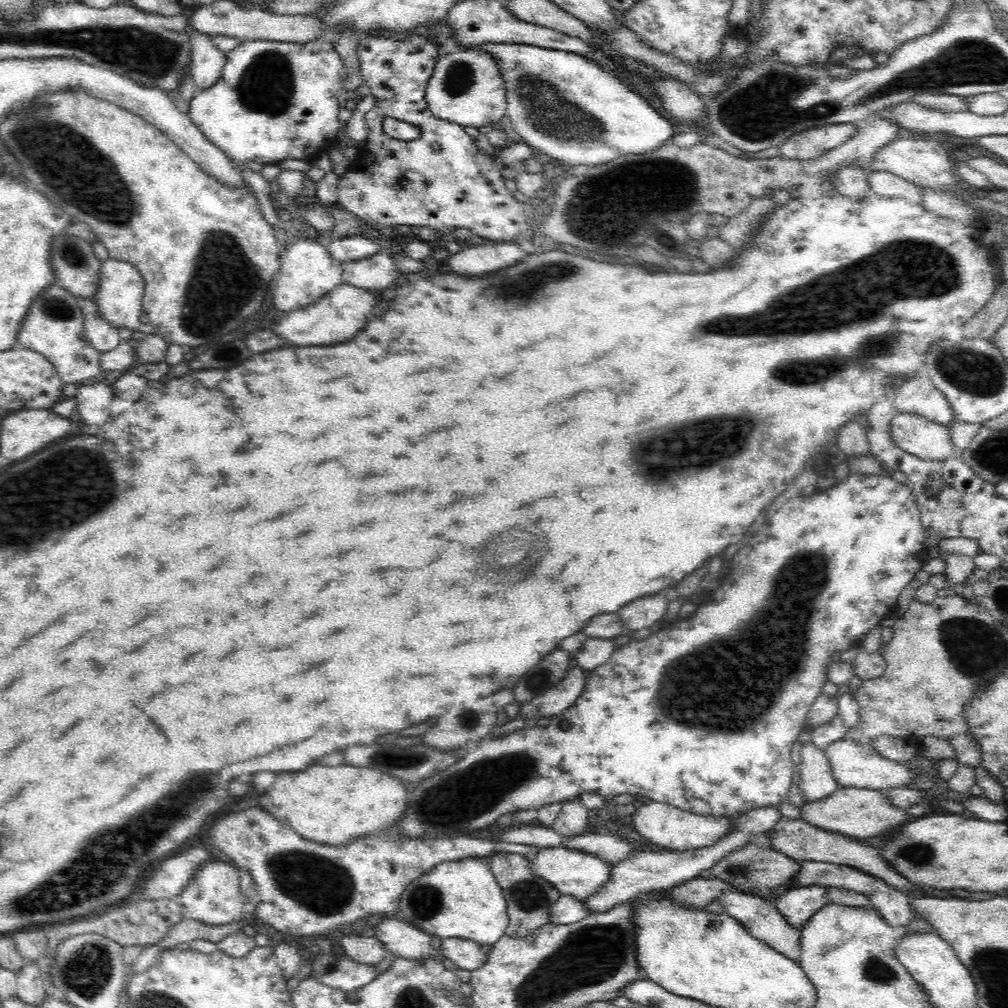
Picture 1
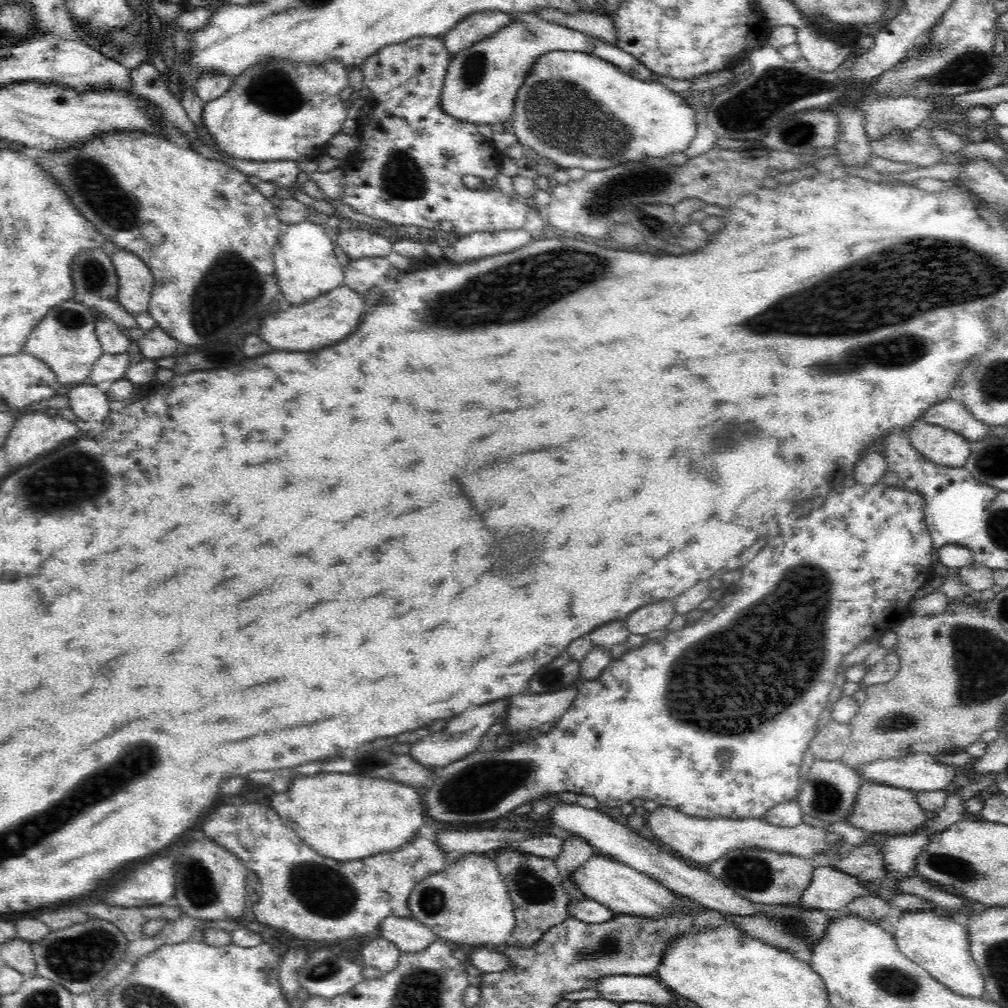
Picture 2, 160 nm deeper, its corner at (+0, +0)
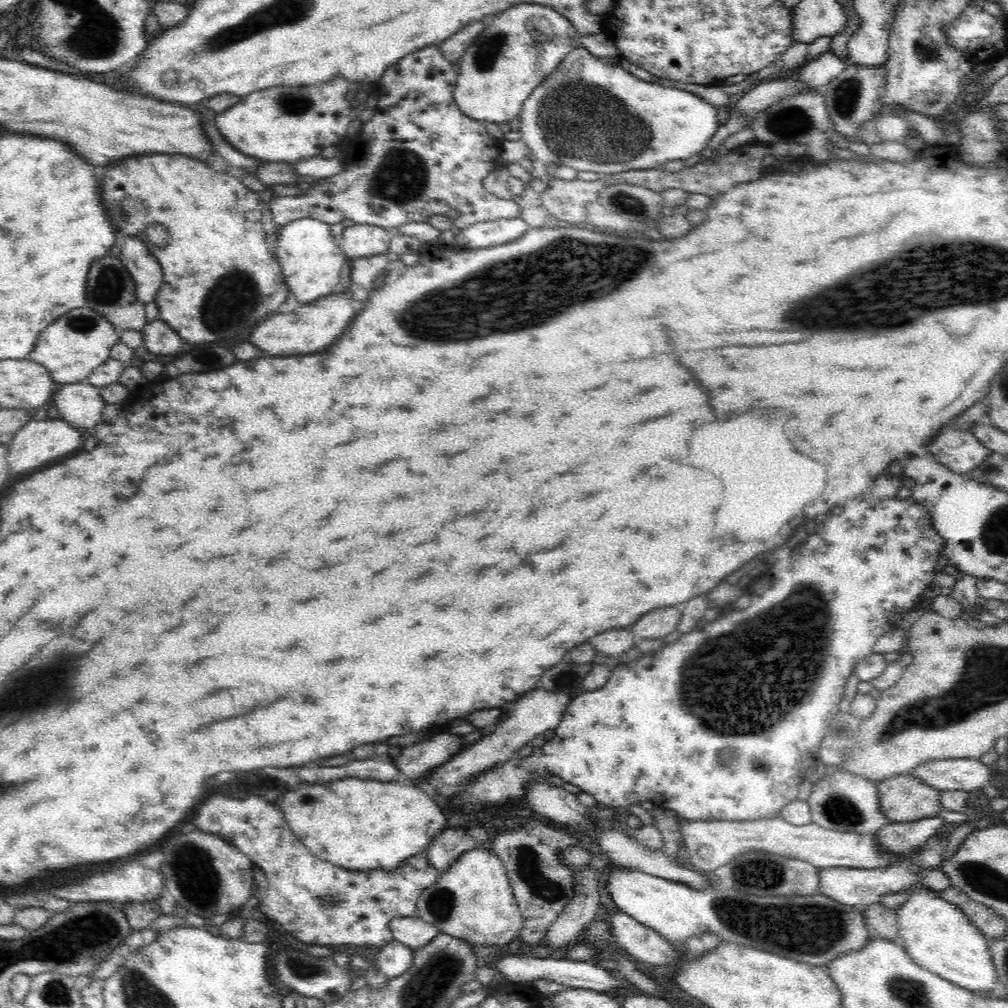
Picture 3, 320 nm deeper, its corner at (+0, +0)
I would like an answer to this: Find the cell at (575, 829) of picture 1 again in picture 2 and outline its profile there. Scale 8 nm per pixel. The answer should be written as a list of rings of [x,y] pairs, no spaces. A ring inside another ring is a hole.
[[[561,833],[563,836],[562,854],[554,859],[555,868],[563,880],[563,887],[567,893],[569,902],[575,900],[588,900],[588,895],[584,895],[578,885],[572,881],[572,875],[586,860],[590,860],[596,853],[596,849],[586,840],[576,835]]]

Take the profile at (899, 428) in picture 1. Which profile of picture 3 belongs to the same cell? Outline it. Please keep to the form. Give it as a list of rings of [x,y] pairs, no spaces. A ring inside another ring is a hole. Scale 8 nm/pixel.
[[[952,427],[940,430],[938,436],[930,440],[925,451],[942,466],[962,475],[978,468],[990,452],[972,430],[958,430]]]

